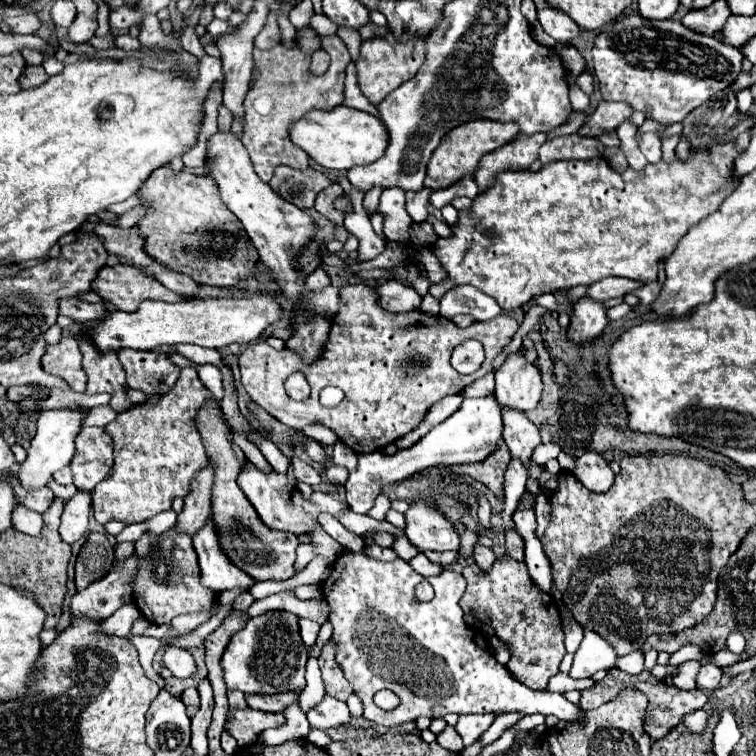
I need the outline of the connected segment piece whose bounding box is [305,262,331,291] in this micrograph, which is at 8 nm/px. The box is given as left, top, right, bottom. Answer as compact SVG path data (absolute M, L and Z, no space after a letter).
M320 262L316 270L310 274L305 281L305 289L309 291L319 291L331 284L331 280L326 272L322 269L323 263Z

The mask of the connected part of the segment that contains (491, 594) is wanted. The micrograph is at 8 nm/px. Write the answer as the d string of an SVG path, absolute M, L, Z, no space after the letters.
M507 555L497 559L489 571L481 571L475 563L463 569L467 591L459 605L467 615L475 615L483 623L495 629L495 635L509 647L511 659L505 665L515 679L529 689L545 691L551 675L559 671L559 663L565 657L563 631L559 607L551 595L543 593L529 577L525 563L509 559Z

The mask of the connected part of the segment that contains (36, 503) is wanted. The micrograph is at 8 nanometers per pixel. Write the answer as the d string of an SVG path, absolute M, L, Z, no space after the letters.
M13 475L11 483L13 483L13 489L15 489L15 497L21 499L21 503L23 503L27 509L31 509L31 511L45 513L45 511L51 507L53 499L55 499L55 497L53 497L53 491L47 489L47 487L43 487L41 491L33 491L33 495L25 495L25 491L21 491L21 487L19 487L19 483L17 483L17 475Z

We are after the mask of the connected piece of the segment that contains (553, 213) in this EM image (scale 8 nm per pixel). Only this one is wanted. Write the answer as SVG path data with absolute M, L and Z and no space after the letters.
M729 141L729 143L717 143L717 145L709 145L705 149L689 149L689 155L687 159L681 159L681 157L675 157L671 163L667 161L659 161L659 163L649 163L645 169L641 171L635 171L631 167L627 167L623 173L617 173L611 169L611 165L607 163L605 157L593 157L593 159L587 159L587 161L553 161L549 165L543 165L541 171L533 173L533 171L507 171L507 173L501 173L497 175L497 181L495 185L489 189L489 191L481 191L477 195L477 199L473 201L473 207L471 211L467 213L459 213L459 225L453 229L453 235L449 239L439 239L435 245L433 245L433 253L439 257L441 265L445 267L449 279L445 283L439 283L439 285L431 285L429 293L435 297L435 299L441 299L441 295L451 289L451 287L457 287L457 285L473 285L477 287L479 291L487 293L489 297L493 297L499 307L503 311L511 311L511 309L517 309L521 305L525 305L529 299L533 297L539 297L543 293L555 293L559 289L571 289L571 287L577 287L577 285L591 285L595 283L597 279L603 279L603 277L609 277L609 275L617 275L617 277L627 277L631 281L639 281L639 283L651 283L651 281L657 281L657 271L659 271L659 263L665 261L677 247L677 241L689 231L689 227L693 223L697 223L703 215L709 215L713 213L719 203L739 185L739 179L735 177L735 165L733 165L733 159L737 159L741 155L741 151L735 147L735 141Z

